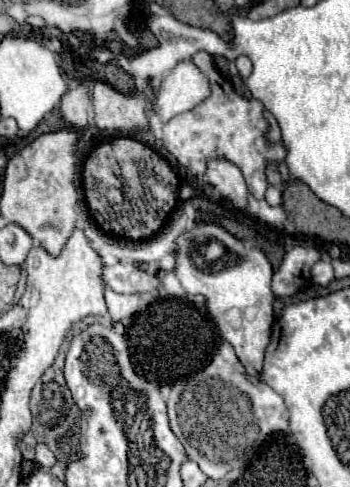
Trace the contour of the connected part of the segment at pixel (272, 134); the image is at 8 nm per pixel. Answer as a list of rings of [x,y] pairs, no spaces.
[[[268,111],[264,112],[264,116],[267,119],[267,121],[269,122],[269,130],[267,132],[267,138],[271,142],[279,142],[281,140],[281,130],[279,128],[279,125],[276,119]]]

